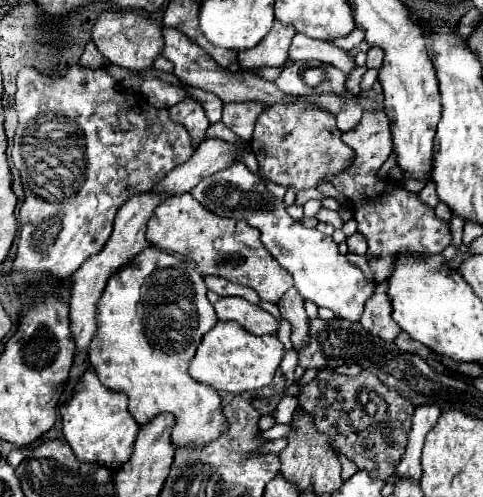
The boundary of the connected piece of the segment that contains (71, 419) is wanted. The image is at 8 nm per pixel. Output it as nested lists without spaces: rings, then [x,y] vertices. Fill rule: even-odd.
[[[89,368],[79,378],[73,396],[59,408],[59,412],[63,420],[65,440],[73,448],[77,460],[99,462],[109,466],[111,470],[117,470],[127,460],[127,456],[131,456],[139,424],[127,412],[127,396],[123,396],[121,392],[111,392],[111,388],[103,388],[93,368]]]

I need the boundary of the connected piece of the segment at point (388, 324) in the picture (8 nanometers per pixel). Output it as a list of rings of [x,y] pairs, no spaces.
[[[379,282],[375,288],[375,294],[365,304],[361,324],[373,336],[383,338],[383,342],[393,342],[395,336],[399,336],[401,328],[391,318],[391,304],[385,292],[387,292],[385,282]]]

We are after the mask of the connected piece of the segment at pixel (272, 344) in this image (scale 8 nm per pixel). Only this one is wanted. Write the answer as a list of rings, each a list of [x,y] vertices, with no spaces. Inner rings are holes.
[[[217,322],[207,336],[203,336],[191,364],[189,374],[197,382],[209,384],[215,390],[225,390],[231,394],[241,394],[245,390],[259,390],[269,386],[273,380],[279,362],[283,360],[285,348],[277,340],[277,336],[255,336],[241,328],[239,324],[231,322]]]

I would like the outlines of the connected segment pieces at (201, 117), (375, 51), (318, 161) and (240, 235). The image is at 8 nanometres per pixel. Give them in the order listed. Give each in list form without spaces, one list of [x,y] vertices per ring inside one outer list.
[[[185,98],[179,104],[171,106],[169,116],[171,116],[171,120],[183,124],[189,130],[195,146],[205,140],[205,130],[209,126],[209,120],[205,116],[201,102],[197,102],[195,98]]]
[[[369,48],[365,68],[381,68],[383,64],[383,50],[381,48]]]
[[[275,104],[265,108],[255,124],[253,148],[261,174],[281,186],[315,188],[327,172],[339,172],[353,160],[351,148],[341,142],[335,116],[323,110],[305,110],[301,104]]]
[[[179,194],[165,200],[147,224],[147,242],[163,252],[183,254],[193,260],[203,276],[215,274],[231,282],[251,286],[261,300],[277,302],[293,284],[291,276],[275,264],[275,258],[263,248],[259,240],[259,230],[249,226],[245,220],[219,218],[205,210],[191,194]]]

